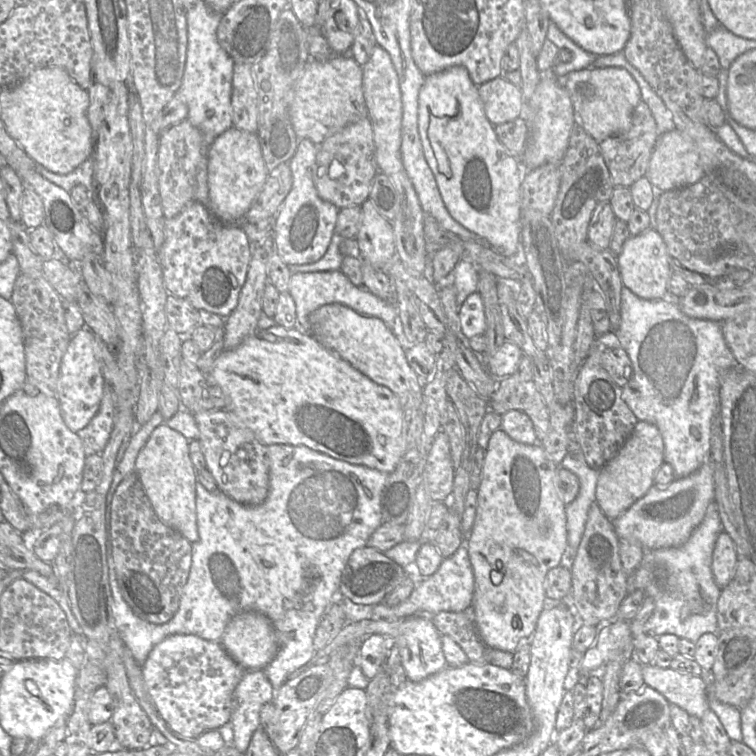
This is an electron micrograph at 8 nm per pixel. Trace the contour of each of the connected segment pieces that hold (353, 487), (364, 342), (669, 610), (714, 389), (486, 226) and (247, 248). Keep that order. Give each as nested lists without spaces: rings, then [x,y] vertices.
[[[272,444],[267,447],[269,461],[269,493],[266,500],[257,506],[247,506],[240,504],[221,491],[209,492],[206,488],[196,482],[196,513],[199,539],[192,544],[192,562],[187,578],[179,600],[177,612],[168,622],[164,624],[152,624],[139,618],[129,607],[122,597],[115,571],[115,565],[112,557],[112,546],[110,537],[110,523],[108,523],[108,539],[106,543],[107,563],[109,568],[109,583],[113,597],[112,612],[116,627],[126,648],[132,653],[136,662],[142,666],[149,653],[155,645],[171,635],[195,635],[204,640],[220,642],[229,621],[241,612],[257,612],[263,614],[272,624],[277,635],[278,651],[275,658],[264,668],[269,682],[274,690],[287,681],[288,676],[298,668],[306,665],[314,656],[313,640],[316,629],[322,616],[339,592],[340,580],[346,567],[348,559],[352,552],[367,545],[368,539],[373,532],[383,523],[381,514],[381,495],[384,489],[389,473],[381,472],[362,465],[355,465],[343,460],[335,459],[324,453],[310,449],[307,446],[294,446],[285,444]]]
[[[326,304],[309,315],[309,333],[324,347],[349,362],[354,368],[375,383],[389,388],[398,398],[403,409],[419,409],[423,401],[420,378],[406,359],[406,350],[399,343],[393,330],[381,319],[361,314],[342,304]]]
[[[715,502],[710,503],[699,526],[679,547],[644,550],[637,569],[627,575],[628,594],[642,590],[654,602],[654,610],[645,624],[645,633],[659,637],[674,634],[696,643],[705,633],[719,632],[717,602],[721,589],[712,573],[712,556],[719,534],[723,531]]]
[[[623,286],[621,290],[621,322],[615,334],[621,346],[627,352],[633,366],[632,378],[626,386],[622,387],[622,399],[639,421],[652,423],[659,429],[664,442],[664,462],[672,466],[676,478],[683,478],[697,471],[709,458],[711,426],[714,418],[717,415],[719,416],[721,374],[723,371],[730,368],[738,368],[741,370],[742,368],[726,344],[722,332],[722,322],[688,317],[680,310],[677,299],[678,298],[645,300]]]
[[[453,66],[443,71],[425,75],[425,81],[418,96],[418,130],[423,146],[425,159],[433,172],[442,200],[450,215],[462,226],[485,238],[504,257],[519,257],[521,255],[521,184],[524,170],[517,157],[509,154],[507,148],[499,141],[494,125],[485,115],[483,101],[476,86],[463,66]]]
[[[193,201],[173,218],[165,218],[164,233],[165,241],[157,251],[157,257],[166,290],[186,300],[197,310],[204,309],[227,318],[237,306],[252,255],[252,245],[244,231],[237,224],[223,223],[207,206]]]

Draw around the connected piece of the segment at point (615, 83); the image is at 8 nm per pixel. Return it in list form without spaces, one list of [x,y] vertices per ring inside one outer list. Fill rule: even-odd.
[[[590,67],[570,72],[560,80],[570,94],[574,113],[586,132],[600,144],[606,138],[622,136],[629,132],[632,126],[632,117],[636,106],[642,100],[638,83],[624,68],[619,67]]]

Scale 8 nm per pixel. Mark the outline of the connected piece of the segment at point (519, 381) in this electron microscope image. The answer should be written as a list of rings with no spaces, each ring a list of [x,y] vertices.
[[[517,372],[498,381],[490,398],[490,411],[499,415],[519,410],[531,419],[538,442],[548,434],[550,416],[548,407],[534,380],[525,380]]]

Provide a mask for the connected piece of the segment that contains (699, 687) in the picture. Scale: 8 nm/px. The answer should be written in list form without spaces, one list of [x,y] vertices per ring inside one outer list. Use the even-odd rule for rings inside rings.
[[[654,664],[642,665],[642,675],[646,686],[657,690],[669,703],[677,705],[689,715],[701,719],[705,712],[710,709],[708,704],[709,680],[705,675],[682,674],[671,668],[659,668]]]

